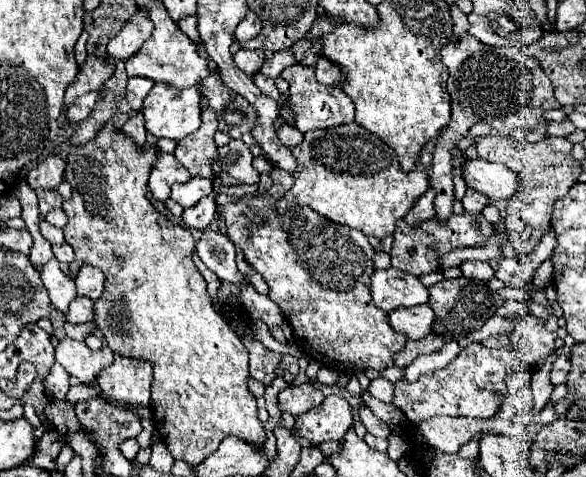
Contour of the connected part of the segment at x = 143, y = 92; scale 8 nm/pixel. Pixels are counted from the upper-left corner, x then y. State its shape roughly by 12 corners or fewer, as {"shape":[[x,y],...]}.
{"shape":[[128,78],[126,100],[134,112],[142,108],[154,82]]}

